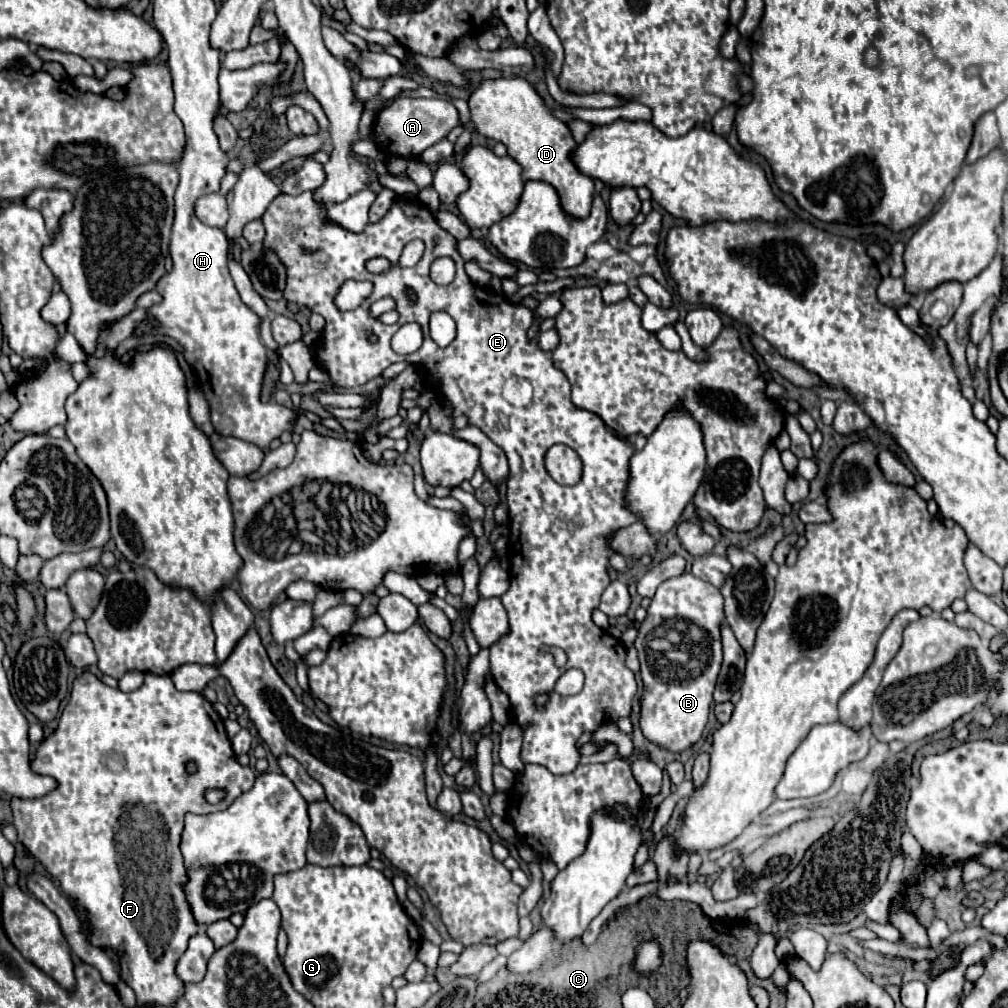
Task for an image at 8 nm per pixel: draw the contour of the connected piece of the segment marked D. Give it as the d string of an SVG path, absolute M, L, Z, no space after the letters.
M523 77L481 81L481 85L469 97L469 109L475 129L485 137L501 141L509 149L509 157L523 167L523 179L549 183L557 191L561 207L567 215L577 219L585 219L589 215L595 189L593 179L577 171L577 167L571 163L571 151L577 143L573 141L569 127L555 119L543 105L529 81Z

